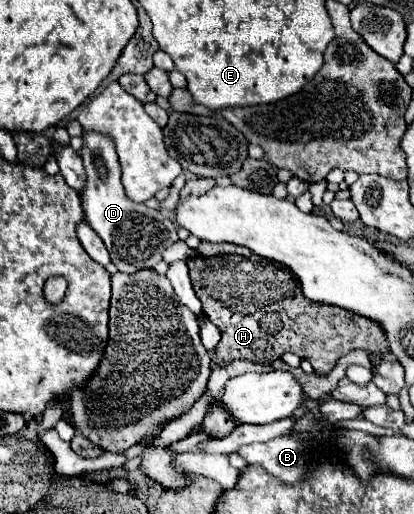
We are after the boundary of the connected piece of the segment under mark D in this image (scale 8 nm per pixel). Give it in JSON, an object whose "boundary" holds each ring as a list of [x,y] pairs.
{"boundary":[[[84,135],[84,149],[82,149],[84,169],[86,169],[86,183],[80,191],[82,207],[86,213],[88,225],[100,235],[104,241],[112,263],[122,273],[136,273],[138,269],[152,269],[160,259],[162,251],[178,241],[176,225],[168,219],[162,211],[154,211],[144,203],[132,201],[124,185],[120,181],[120,163],[112,141],[104,135]]]}

